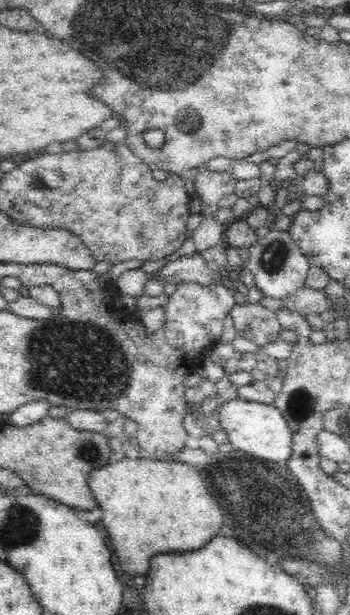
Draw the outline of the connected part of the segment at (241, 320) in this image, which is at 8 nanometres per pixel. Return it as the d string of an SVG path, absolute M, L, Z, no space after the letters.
M261 303L237 304L230 310L236 328L236 336L252 341L258 347L280 340L278 334L283 326L277 314Z

